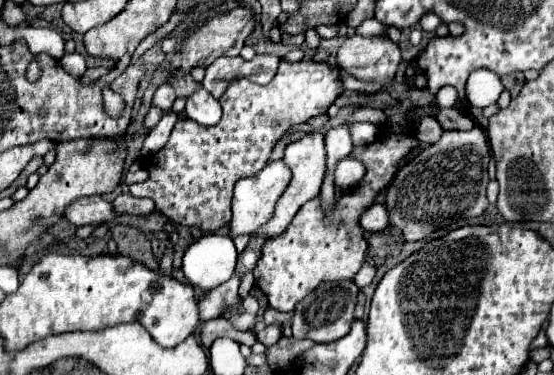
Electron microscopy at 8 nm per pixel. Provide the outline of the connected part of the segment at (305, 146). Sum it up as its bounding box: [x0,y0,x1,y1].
[256,131,326,237]

